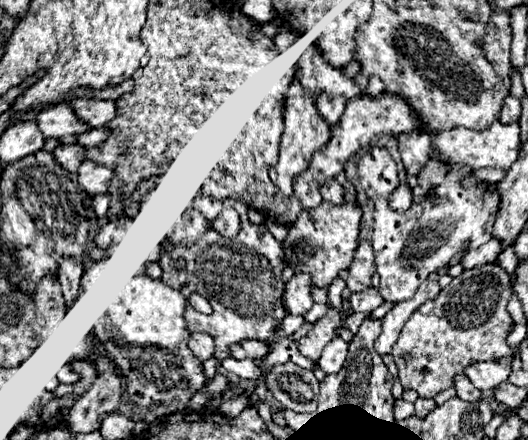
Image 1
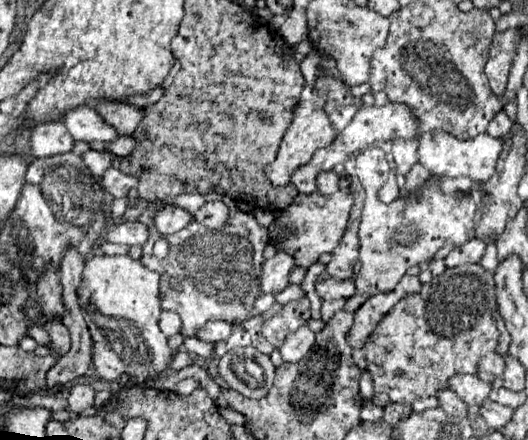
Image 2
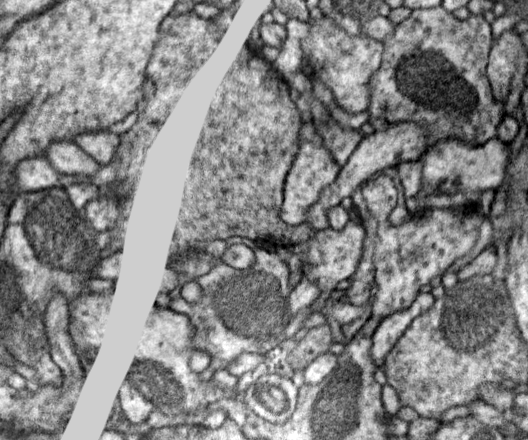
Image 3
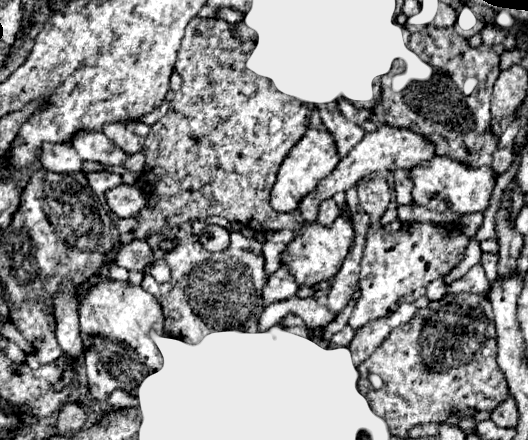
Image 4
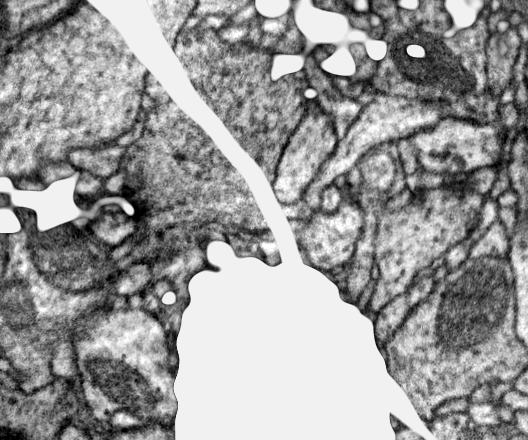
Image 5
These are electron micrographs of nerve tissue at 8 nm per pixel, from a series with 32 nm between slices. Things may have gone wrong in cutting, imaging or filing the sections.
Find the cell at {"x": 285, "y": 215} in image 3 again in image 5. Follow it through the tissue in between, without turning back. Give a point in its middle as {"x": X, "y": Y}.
{"x": 310, "y": 144}

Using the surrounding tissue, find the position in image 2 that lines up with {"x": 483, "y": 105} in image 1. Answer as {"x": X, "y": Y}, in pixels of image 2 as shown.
{"x": 471, "y": 117}

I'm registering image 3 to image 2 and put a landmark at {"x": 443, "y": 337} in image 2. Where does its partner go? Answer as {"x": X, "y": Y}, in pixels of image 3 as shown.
{"x": 462, "y": 349}

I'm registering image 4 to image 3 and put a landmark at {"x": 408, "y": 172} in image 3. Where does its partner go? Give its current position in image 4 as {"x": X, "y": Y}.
{"x": 401, "y": 180}

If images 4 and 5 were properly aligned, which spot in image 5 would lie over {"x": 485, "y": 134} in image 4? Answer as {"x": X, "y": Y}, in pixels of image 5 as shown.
{"x": 485, "y": 93}

